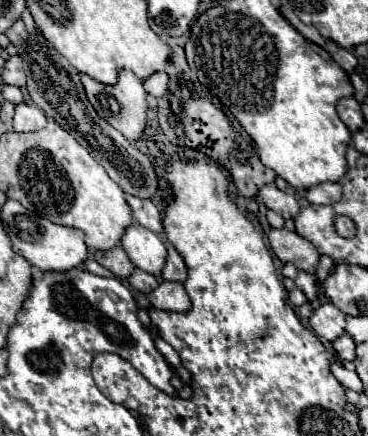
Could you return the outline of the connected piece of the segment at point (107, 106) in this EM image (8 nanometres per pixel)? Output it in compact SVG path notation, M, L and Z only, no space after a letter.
M120 71L118 83L116 85L102 85L96 83L94 79L90 79L88 75L82 75L82 85L86 89L86 95L90 99L90 103L94 105L96 113L108 121L114 129L118 129L128 141L138 141L146 129L146 111L148 111L148 103L146 103L146 91L142 87L142 83L136 79L136 75L132 75L130 71Z

